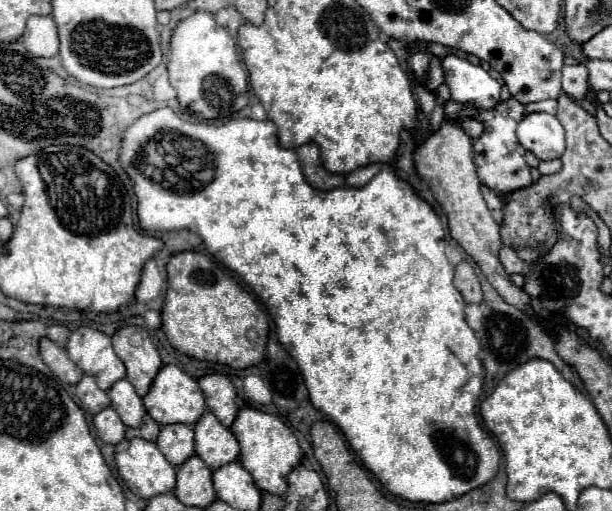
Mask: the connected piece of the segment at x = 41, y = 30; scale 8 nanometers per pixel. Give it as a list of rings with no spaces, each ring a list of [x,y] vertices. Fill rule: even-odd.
[[[29,16],[23,32],[23,44],[35,56],[51,58],[59,50],[57,26],[51,16]]]

